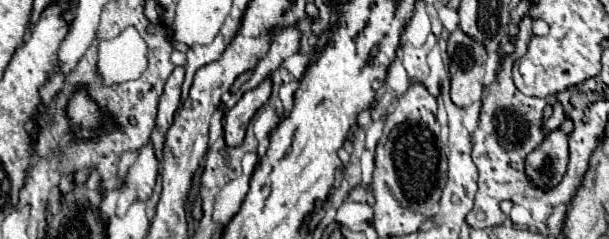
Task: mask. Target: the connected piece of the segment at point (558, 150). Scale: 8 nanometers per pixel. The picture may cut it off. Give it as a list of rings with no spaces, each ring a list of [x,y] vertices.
[[[565,120],[561,130],[555,130],[547,136],[547,140],[527,156],[527,174],[533,182],[541,188],[549,188],[559,184],[567,170],[569,150],[567,150],[567,134],[571,132],[573,124]]]

